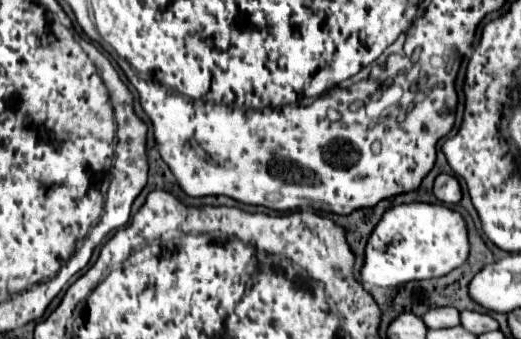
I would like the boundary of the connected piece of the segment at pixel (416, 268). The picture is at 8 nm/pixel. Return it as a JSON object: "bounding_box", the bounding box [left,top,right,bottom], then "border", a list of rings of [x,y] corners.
{"bounding_box":[363,204,469,286],"border":[[[401,204],[387,210],[369,236],[363,280],[379,286],[397,286],[409,280],[439,278],[463,266],[469,258],[469,236],[463,216],[445,204]]]}

